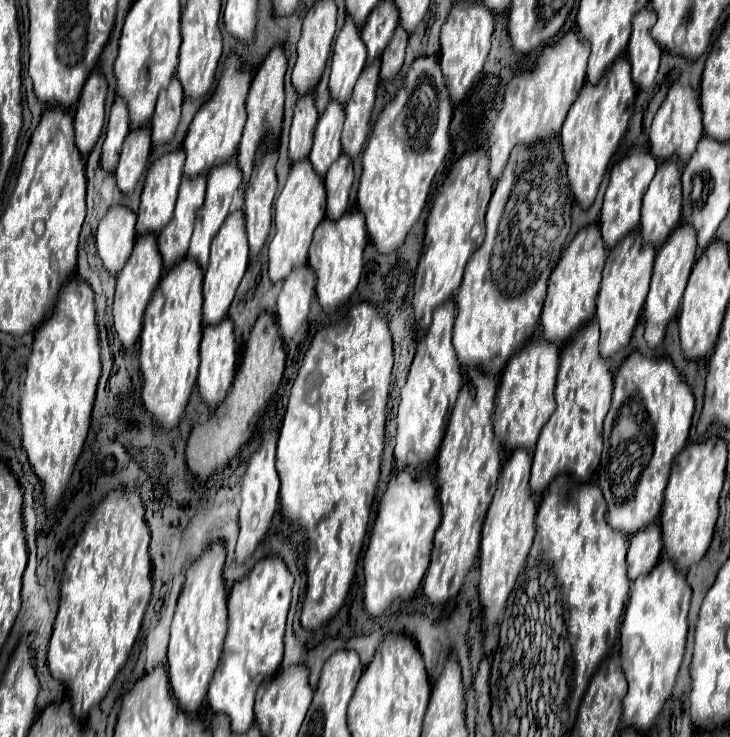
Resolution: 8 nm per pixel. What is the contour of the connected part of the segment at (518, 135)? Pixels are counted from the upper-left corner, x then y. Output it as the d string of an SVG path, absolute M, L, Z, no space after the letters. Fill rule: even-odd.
M570 30L554 46L542 50L532 72L528 74L514 72L512 82L508 82L504 92L502 110L490 134L488 154L490 154L490 176L494 180L498 180L498 176L502 174L510 150L516 144L528 144L560 132L562 122L584 84L588 56L590 56L588 42L580 40L580 36L574 30Z

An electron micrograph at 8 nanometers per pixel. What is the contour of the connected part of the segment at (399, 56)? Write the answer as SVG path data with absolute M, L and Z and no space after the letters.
M398 24L396 34L392 36L392 42L388 42L382 54L382 70L380 70L382 80L394 80L394 76L400 72L402 62L404 62L406 40L408 40L408 32Z

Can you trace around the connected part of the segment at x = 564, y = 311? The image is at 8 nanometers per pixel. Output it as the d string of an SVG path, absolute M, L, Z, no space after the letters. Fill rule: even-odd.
M590 224L582 228L574 240L566 246L556 270L550 274L548 280L548 296L542 308L540 324L542 336L554 344L564 344L572 334L576 334L592 316L594 316L594 302L600 286L600 274L606 260L606 246L600 236L600 226Z

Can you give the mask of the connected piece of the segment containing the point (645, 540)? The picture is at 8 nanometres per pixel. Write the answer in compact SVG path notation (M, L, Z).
M658 524L648 526L648 530L640 530L640 534L632 534L628 548L628 578L634 582L638 576L648 574L662 550L662 534Z

